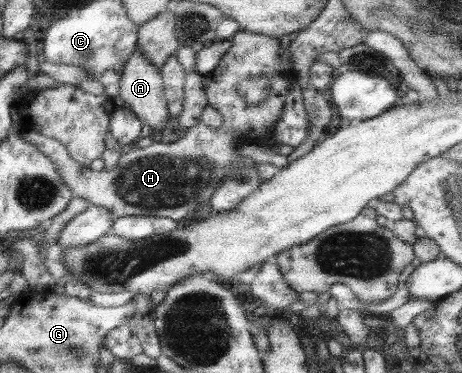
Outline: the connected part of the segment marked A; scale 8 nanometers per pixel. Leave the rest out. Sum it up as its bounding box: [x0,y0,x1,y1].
[118,49,170,132]

